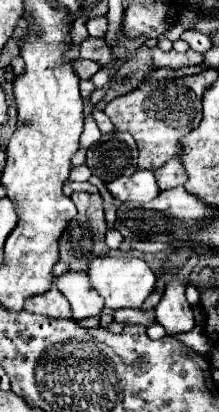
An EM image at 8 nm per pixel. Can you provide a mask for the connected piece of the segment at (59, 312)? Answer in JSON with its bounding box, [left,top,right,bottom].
[24,284,72,318]

